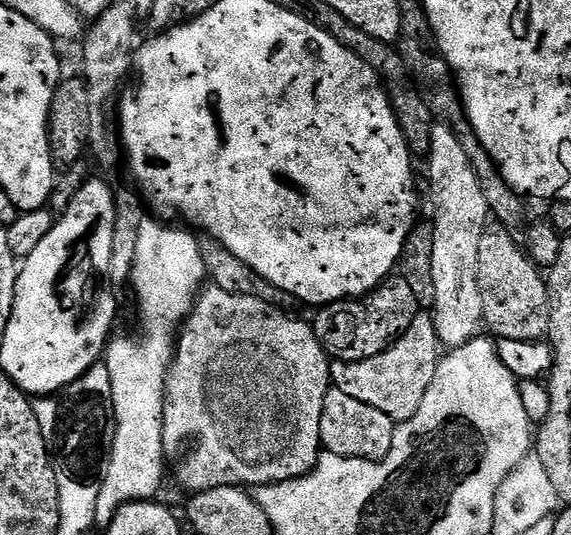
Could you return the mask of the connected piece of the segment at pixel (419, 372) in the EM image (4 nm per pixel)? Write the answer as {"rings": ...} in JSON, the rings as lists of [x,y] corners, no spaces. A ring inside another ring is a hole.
{"rings":[[[422,310],[416,318],[412,318],[412,326],[390,347],[385,348],[380,354],[363,360],[336,360],[330,362],[330,383],[335,388],[344,390],[351,398],[357,398],[360,402],[388,414],[396,422],[410,420],[416,410],[420,410],[420,402],[424,402],[424,394],[428,394],[428,386],[432,386],[432,378],[436,378],[436,366],[440,359],[440,345],[433,315],[429,311]]]}

